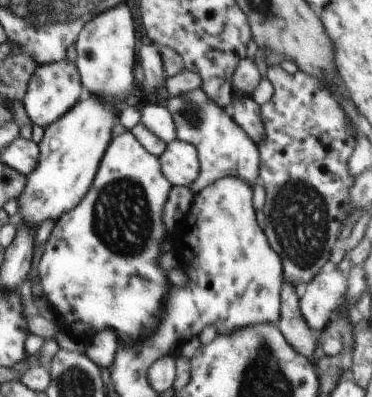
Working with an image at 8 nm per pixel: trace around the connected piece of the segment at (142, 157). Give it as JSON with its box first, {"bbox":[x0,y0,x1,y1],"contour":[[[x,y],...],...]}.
{"bbox":[38,131,173,346],"contour":[[[132,131],[124,132],[120,136],[113,136],[112,142],[108,144],[104,156],[102,156],[102,162],[100,162],[100,168],[94,177],[94,182],[90,186],[88,194],[82,198],[78,206],[74,206],[72,210],[62,214],[60,218],[55,221],[54,228],[50,233],[50,238],[45,242],[44,254],[40,256],[40,262],[38,262],[38,276],[39,282],[42,286],[42,292],[46,295],[48,300],[54,306],[54,309],[58,314],[57,325],[67,330],[67,333],[74,338],[87,341],[92,338],[94,334],[100,334],[102,330],[111,330],[114,328],[116,332],[117,344],[124,344],[124,346],[130,346],[130,344],[138,344],[142,342],[144,338],[152,336],[159,328],[159,322],[162,320],[162,308],[164,308],[164,296],[166,296],[166,288],[168,288],[168,282],[166,282],[166,276],[162,274],[162,270],[158,268],[158,256],[160,256],[160,244],[164,240],[164,214],[163,210],[169,197],[169,192],[173,187],[170,181],[162,174],[159,157],[150,154],[138,139],[132,134]]]}

